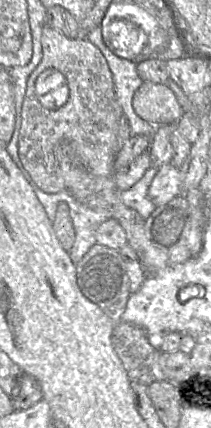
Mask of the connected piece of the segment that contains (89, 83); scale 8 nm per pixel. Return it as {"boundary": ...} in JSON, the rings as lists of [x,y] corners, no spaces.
{"boundary":[[[48,25],[41,36],[42,59],[27,80],[19,133],[19,157],[36,185],[46,193],[65,190],[60,163],[83,163],[96,176],[113,176],[118,152],[120,120],[126,118],[119,104],[113,76],[101,51],[87,39],[68,38]]]}

